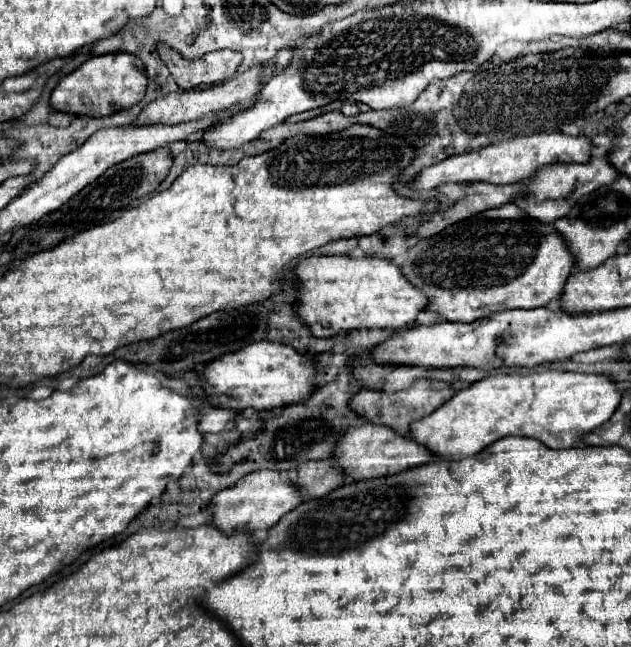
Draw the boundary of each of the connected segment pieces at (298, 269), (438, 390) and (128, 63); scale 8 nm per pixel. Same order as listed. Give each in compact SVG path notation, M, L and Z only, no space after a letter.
M320 255L302 259L294 267L294 277L298 279L298 299L296 315L308 325L314 337L334 337L352 329L404 329L410 327L420 311L424 311L428 299L416 287L406 283L406 277L400 273L400 267L392 265L388 259L380 257L336 257Z
M418 379L414 381L412 387L402 389L398 393L384 393L384 391L372 391L372 389L362 389L358 391L352 399L350 399L350 409L360 415L362 419L374 423L374 425L386 425L392 431L396 431L398 435L408 437L408 427L412 421L422 419L426 415L430 415L434 409L438 409L438 405L442 405L444 401L448 401L452 397L452 387L448 383L442 381L430 381L430 379Z
M108 53L102 57L92 57L82 63L74 73L60 79L54 89L50 103L56 111L88 115L88 117L106 117L120 109L128 109L144 99L148 87L148 75L142 61L132 53Z

